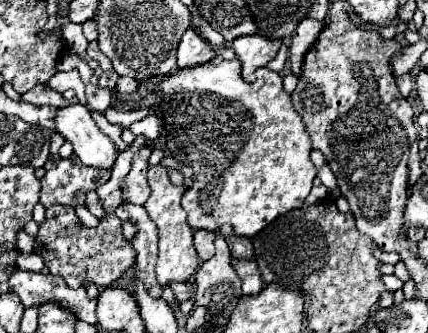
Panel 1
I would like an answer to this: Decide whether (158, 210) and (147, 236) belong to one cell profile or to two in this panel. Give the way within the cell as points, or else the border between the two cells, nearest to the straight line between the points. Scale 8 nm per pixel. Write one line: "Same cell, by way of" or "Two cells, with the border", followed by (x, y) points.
Two cells, with the border (144, 206), (149, 218), (153, 220), (158, 228), (158, 258), (155, 264), (155, 274), (162, 286), (162, 299)

